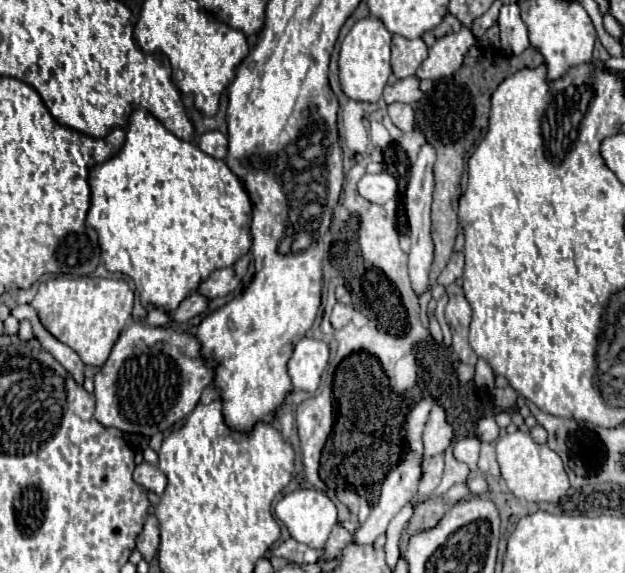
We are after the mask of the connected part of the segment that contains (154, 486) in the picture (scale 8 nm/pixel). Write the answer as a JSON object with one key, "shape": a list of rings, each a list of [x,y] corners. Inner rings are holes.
{"shape":[[[142,462],[134,470],[134,482],[144,486],[146,490],[152,490],[156,494],[162,494],[166,488],[166,476],[158,466],[152,466],[148,462]]]}

